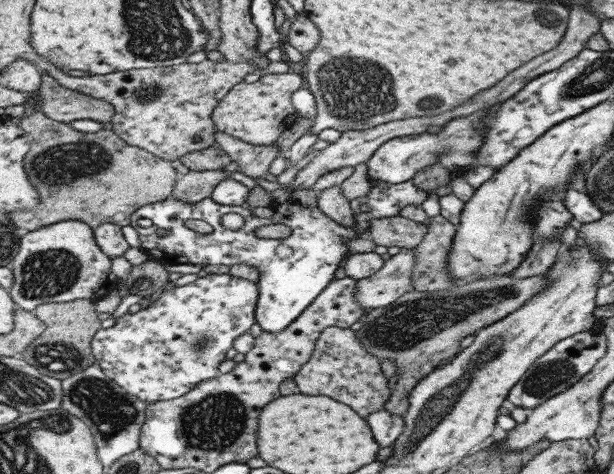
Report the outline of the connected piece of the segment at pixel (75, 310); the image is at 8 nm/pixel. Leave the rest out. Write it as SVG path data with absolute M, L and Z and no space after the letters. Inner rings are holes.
M78 299L66 303L37 304L33 313L45 324L45 329L37 339L33 339L21 351L19 357L27 361L27 364L43 374L54 374L56 377L65 379L66 375L73 375L94 363L89 350L90 339L95 332L99 331L102 324L97 318L98 313L95 311L94 301Z

